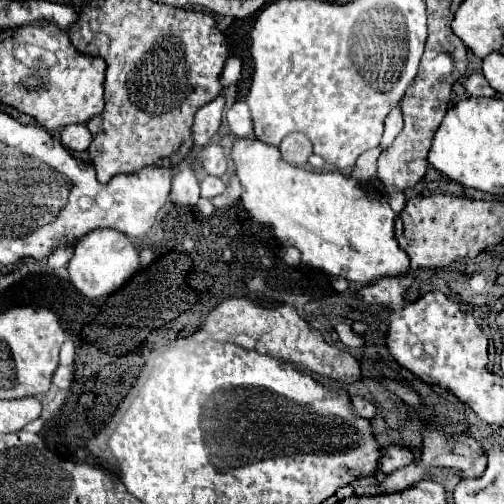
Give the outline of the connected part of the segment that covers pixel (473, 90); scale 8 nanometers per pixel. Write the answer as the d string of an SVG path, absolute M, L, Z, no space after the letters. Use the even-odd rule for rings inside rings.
M474 73L474 75L468 77L466 91L472 97L494 97L496 95L496 91L488 85L488 81L486 81L486 77L482 73Z

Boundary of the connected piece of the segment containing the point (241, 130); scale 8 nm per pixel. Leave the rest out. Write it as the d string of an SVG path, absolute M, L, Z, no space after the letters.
M236 101L228 109L226 119L228 119L228 125L236 137L252 135L252 117L250 117L250 107L246 101Z

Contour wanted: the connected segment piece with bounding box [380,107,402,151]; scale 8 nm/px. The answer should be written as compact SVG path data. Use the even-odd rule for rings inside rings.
M394 107L388 115L388 119L386 119L386 129L384 129L384 135L382 135L382 141L380 141L382 151L386 151L394 143L400 129L402 129L402 113L400 113L400 107Z

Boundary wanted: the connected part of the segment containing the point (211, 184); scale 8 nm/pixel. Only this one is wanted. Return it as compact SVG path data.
M206 177L206 179L200 183L200 189L202 189L202 197L212 199L212 197L224 193L226 183L224 183L222 179L218 179L218 177Z

